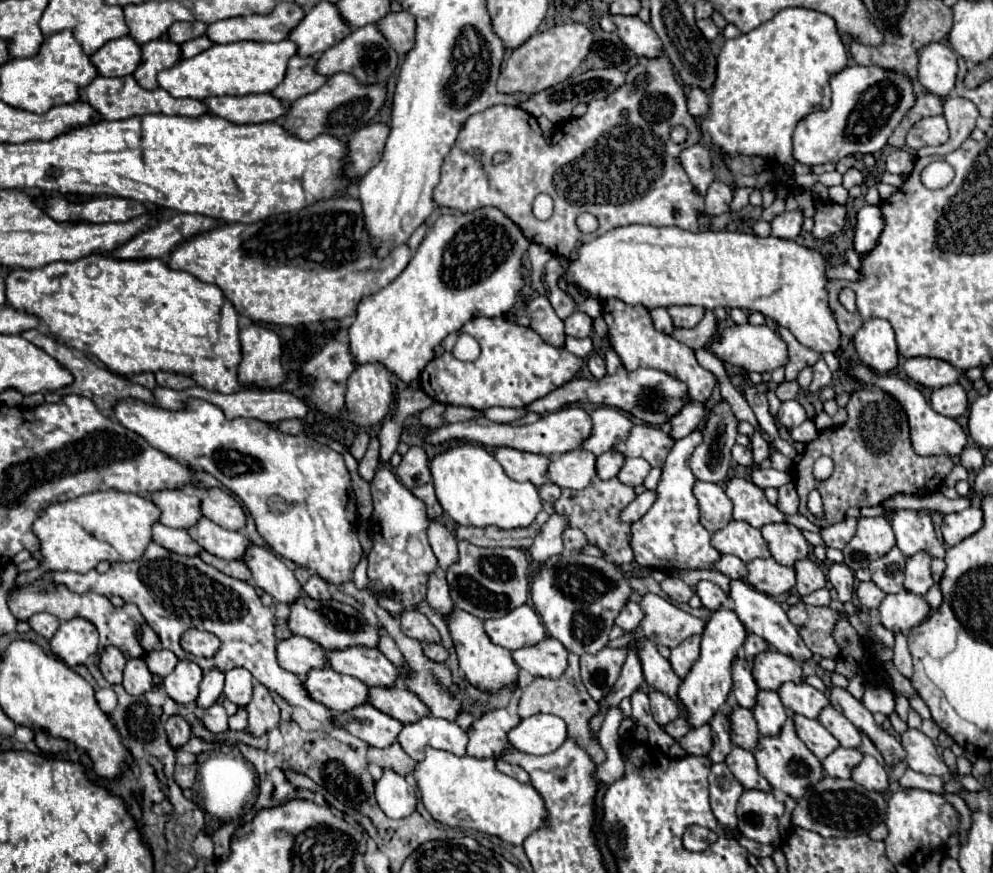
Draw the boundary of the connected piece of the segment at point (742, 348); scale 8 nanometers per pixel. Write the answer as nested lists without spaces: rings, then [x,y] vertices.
[[[743,324],[743,326],[725,328],[725,332],[711,342],[711,350],[727,364],[733,364],[737,368],[745,368],[749,372],[761,372],[761,374],[773,372],[775,368],[787,366],[787,362],[789,362],[787,342],[783,338],[779,338],[775,334],[775,330],[771,330],[769,326]]]

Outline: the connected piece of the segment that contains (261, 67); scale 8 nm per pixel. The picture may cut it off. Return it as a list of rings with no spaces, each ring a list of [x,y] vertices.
[[[291,40],[281,42],[233,42],[233,44],[213,44],[209,50],[179,60],[179,64],[159,72],[157,82],[173,98],[195,98],[203,100],[209,96],[245,96],[257,92],[271,92],[285,76],[285,68],[291,56],[295,56],[297,46]]]

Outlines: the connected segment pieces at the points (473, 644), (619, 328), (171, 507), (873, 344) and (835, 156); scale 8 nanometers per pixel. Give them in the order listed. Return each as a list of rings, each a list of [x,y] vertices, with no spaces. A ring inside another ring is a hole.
[[[453,608],[447,616],[443,616],[443,620],[451,632],[451,638],[453,638],[457,656],[459,656],[459,668],[465,672],[465,678],[473,686],[495,692],[517,680],[517,664],[513,662],[511,652],[491,642],[491,638],[487,636],[487,632],[483,628],[483,622],[477,616],[471,616],[469,612]]]
[[[611,298],[605,304],[609,304],[609,306],[603,308],[603,318],[609,326],[609,344],[619,354],[623,366],[629,372],[637,370],[639,366],[647,366],[647,368],[667,372],[667,374],[671,374],[677,380],[683,380],[687,384],[687,392],[691,392],[691,400],[697,400],[697,402],[709,400],[709,396],[715,388],[715,382],[717,382],[715,376],[711,376],[711,372],[707,372],[705,368],[699,366],[699,362],[695,358],[695,352],[689,346],[677,342],[669,334],[663,334],[663,332],[655,330],[653,322],[651,322],[649,308],[627,306],[619,298]]]
[[[161,490],[151,496],[161,508],[161,522],[169,528],[189,530],[201,520],[201,500],[187,496],[183,490]]]
[[[867,320],[853,336],[853,346],[859,360],[879,374],[885,374],[897,366],[899,352],[895,344],[895,332],[887,320]]]
[[[849,64],[833,74],[829,82],[833,92],[831,106],[807,114],[793,134],[793,156],[807,166],[839,162],[849,154],[879,152],[917,100],[911,78],[887,68]]]

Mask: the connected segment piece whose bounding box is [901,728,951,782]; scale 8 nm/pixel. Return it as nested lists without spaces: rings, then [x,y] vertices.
[[[907,728],[901,734],[901,744],[907,752],[905,762],[911,770],[919,774],[935,774],[941,776],[945,782],[949,782],[951,778],[949,768],[945,766],[943,758],[937,754],[937,748],[929,736],[925,736],[921,730]]]

